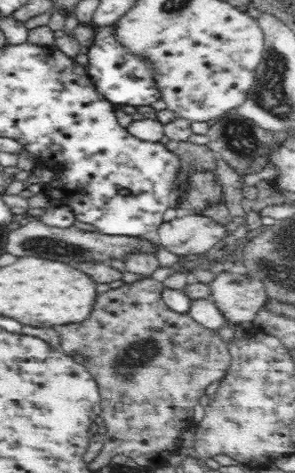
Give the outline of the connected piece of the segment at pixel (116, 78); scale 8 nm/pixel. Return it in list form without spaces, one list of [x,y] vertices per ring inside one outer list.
[[[114,26],[96,27],[95,32],[95,42],[87,52],[88,63],[85,68],[96,90],[118,107],[127,104],[134,107],[150,106],[152,102],[160,100],[160,91],[146,58],[138,57],[126,50],[114,35]]]

